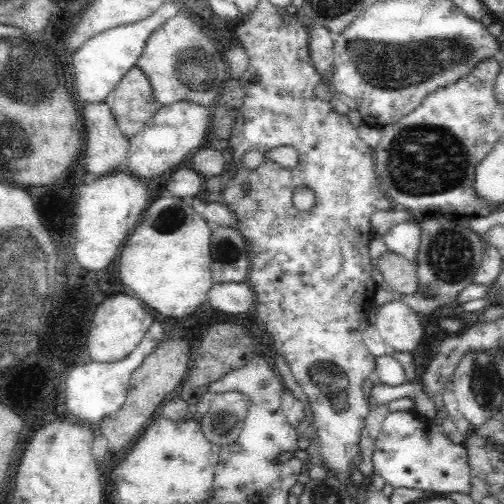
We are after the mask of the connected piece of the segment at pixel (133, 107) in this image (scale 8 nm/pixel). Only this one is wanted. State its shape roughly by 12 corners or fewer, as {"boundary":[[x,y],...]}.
{"boundary":[[133,67],[105,104],[130,140],[161,107]]}

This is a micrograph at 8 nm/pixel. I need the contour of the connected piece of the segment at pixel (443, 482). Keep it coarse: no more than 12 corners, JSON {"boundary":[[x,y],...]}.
{"boundary":[[389,412],[374,474],[395,488],[471,489],[468,455],[433,419]]}

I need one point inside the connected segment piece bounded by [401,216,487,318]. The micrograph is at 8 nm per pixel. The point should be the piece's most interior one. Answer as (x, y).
(449, 255)

